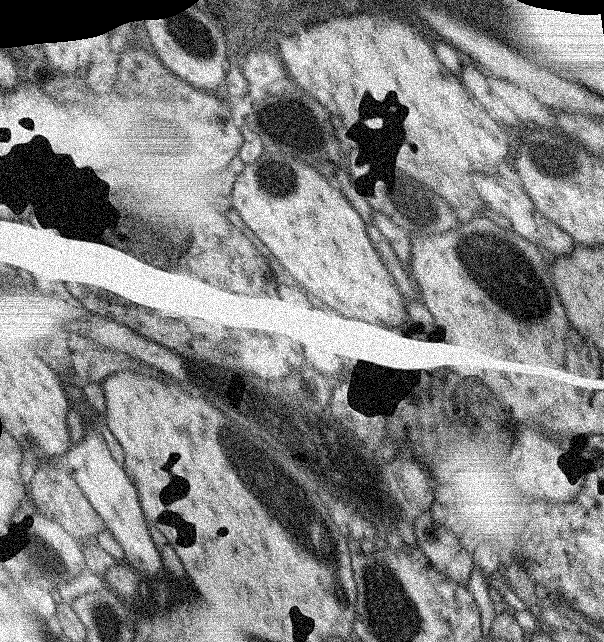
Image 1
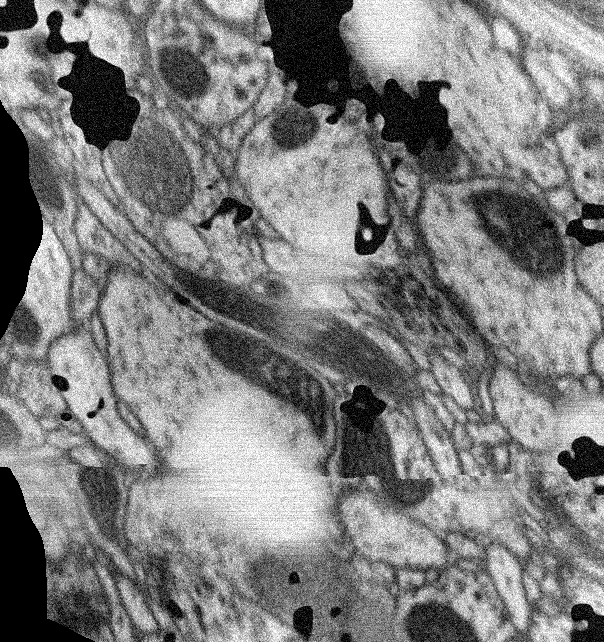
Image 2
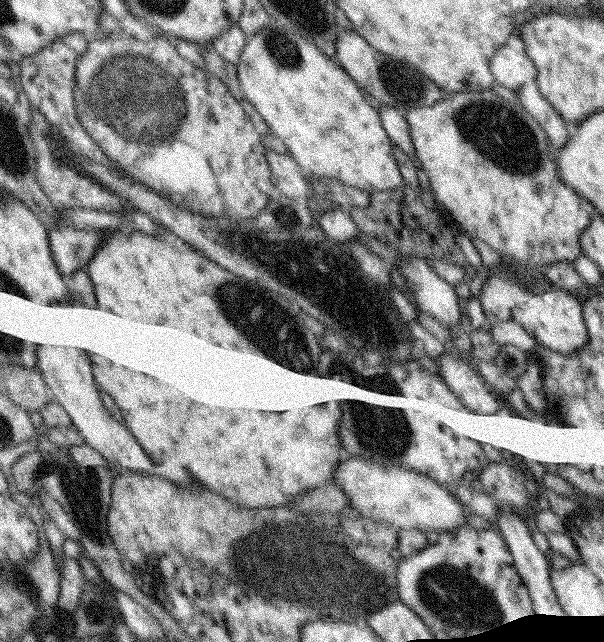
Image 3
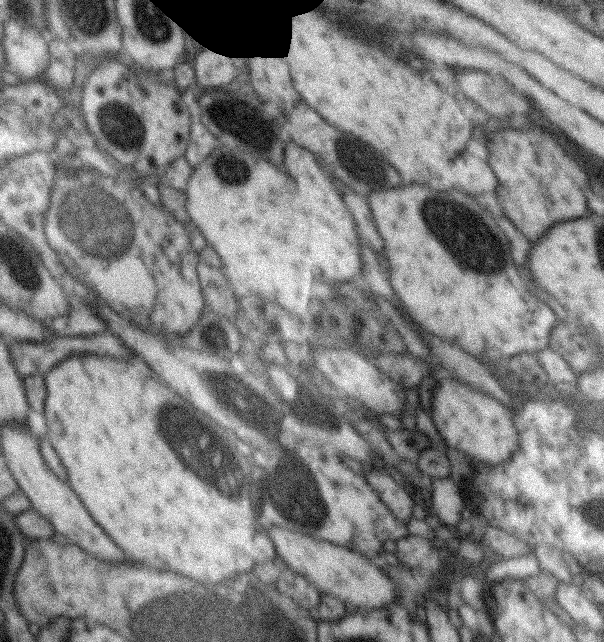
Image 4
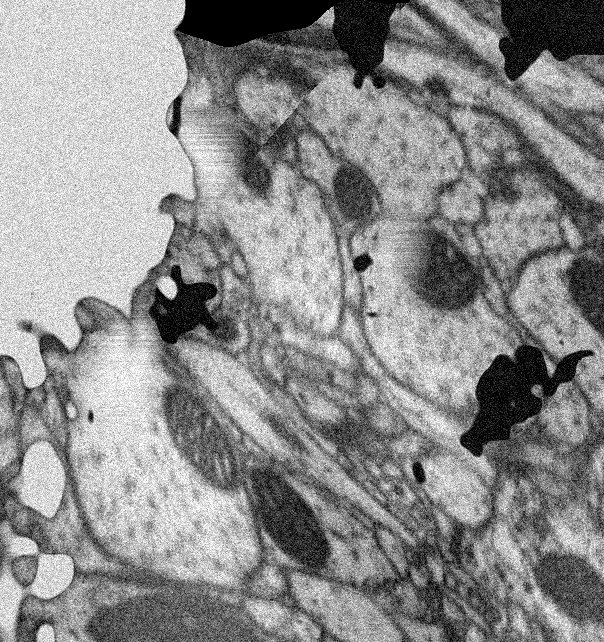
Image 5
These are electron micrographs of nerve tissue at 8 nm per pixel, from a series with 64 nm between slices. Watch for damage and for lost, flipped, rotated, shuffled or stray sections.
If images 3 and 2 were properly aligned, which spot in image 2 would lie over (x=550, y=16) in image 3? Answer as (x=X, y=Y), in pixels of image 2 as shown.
(x=587, y=125)

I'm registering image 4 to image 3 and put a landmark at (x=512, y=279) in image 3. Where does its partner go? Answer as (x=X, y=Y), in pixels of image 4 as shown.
(x=468, y=374)

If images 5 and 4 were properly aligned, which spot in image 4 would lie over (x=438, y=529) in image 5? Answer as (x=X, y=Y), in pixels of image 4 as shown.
(x=452, y=476)

